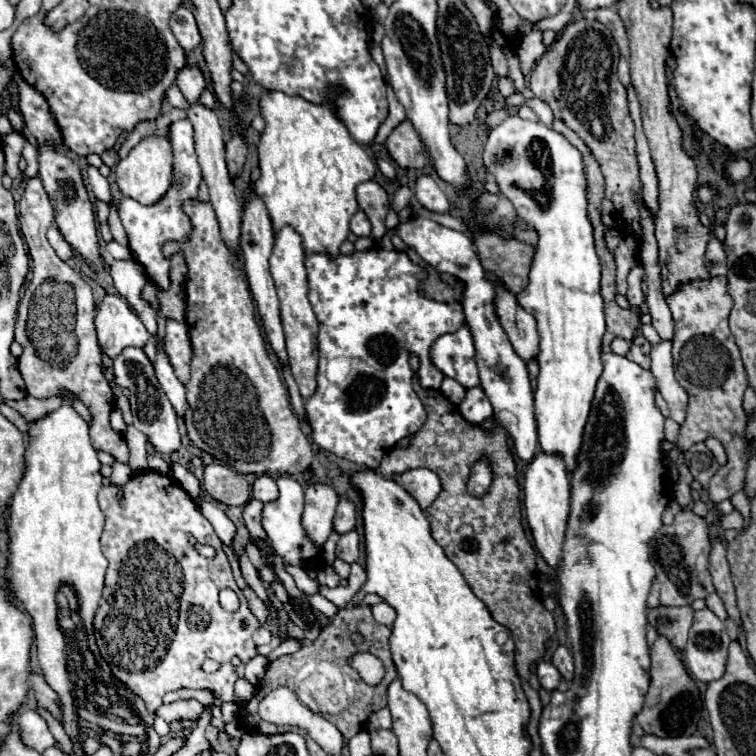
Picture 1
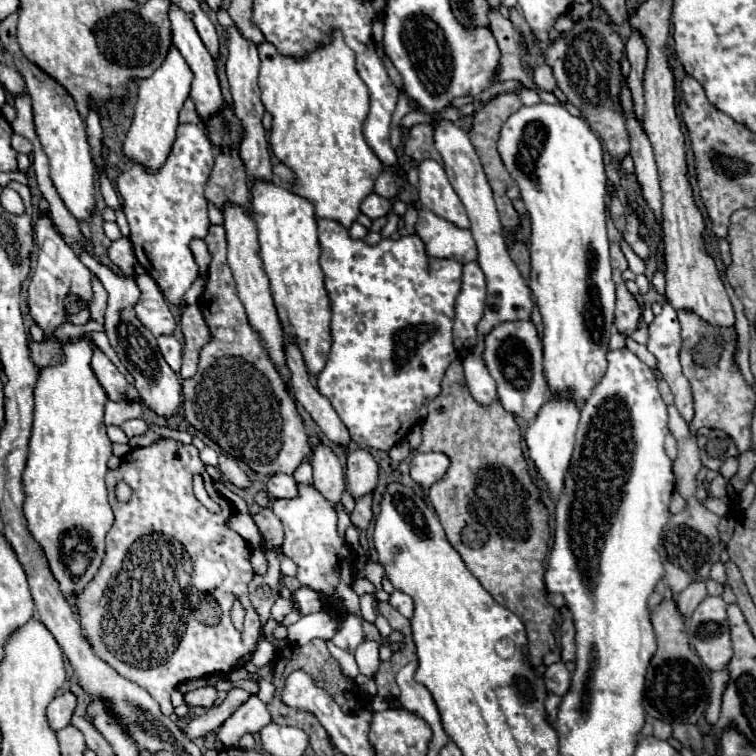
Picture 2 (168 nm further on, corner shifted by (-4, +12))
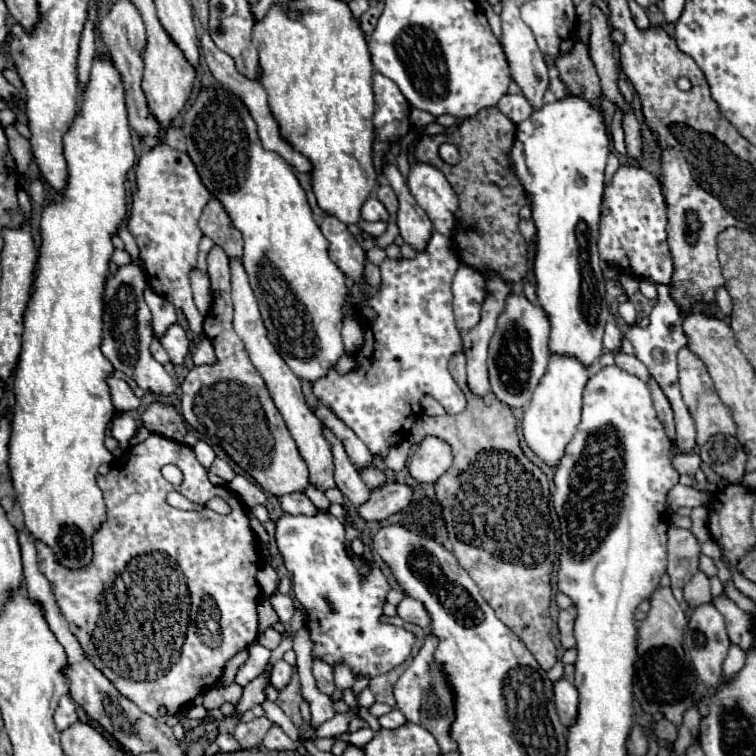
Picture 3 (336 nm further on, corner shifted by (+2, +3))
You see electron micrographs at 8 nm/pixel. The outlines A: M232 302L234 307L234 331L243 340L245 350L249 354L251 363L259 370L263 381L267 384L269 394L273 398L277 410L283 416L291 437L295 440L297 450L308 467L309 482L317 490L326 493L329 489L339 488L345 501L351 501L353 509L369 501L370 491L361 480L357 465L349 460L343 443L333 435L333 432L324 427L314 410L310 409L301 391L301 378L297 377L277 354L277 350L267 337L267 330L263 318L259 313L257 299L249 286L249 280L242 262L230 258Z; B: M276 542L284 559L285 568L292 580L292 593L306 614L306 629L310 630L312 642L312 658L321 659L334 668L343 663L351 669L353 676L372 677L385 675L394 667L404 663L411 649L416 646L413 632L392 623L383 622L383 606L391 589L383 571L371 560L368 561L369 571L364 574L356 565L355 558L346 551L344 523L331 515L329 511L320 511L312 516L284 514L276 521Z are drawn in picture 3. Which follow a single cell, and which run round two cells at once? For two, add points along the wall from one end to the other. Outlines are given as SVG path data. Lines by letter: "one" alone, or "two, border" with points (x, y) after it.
A: two, border (324, 427), (322, 429), (323, 435), (331, 445), (334, 466), (333, 480), (336, 487)
B: one

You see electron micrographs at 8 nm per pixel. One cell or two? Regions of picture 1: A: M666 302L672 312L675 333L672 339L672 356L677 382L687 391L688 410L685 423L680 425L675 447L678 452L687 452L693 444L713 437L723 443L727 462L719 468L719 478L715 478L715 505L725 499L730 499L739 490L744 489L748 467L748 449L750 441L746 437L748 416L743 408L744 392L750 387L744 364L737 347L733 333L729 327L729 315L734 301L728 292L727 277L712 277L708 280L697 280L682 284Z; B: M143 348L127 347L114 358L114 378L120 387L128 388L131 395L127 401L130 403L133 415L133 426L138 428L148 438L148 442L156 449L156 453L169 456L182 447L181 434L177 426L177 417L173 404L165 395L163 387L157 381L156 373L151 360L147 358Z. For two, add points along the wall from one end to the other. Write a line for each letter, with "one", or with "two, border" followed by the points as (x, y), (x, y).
A: one
B: one

